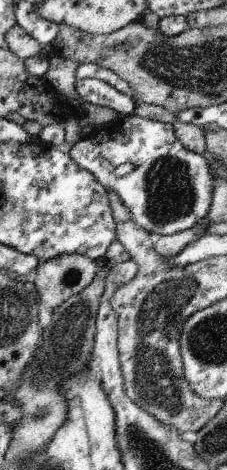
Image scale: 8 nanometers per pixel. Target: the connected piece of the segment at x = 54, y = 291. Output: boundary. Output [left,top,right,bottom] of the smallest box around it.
[35,254,98,309]

